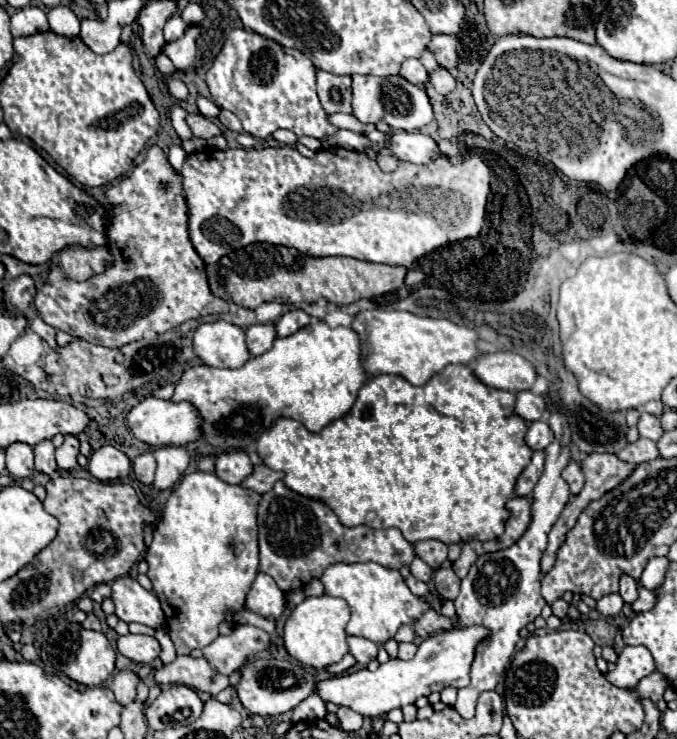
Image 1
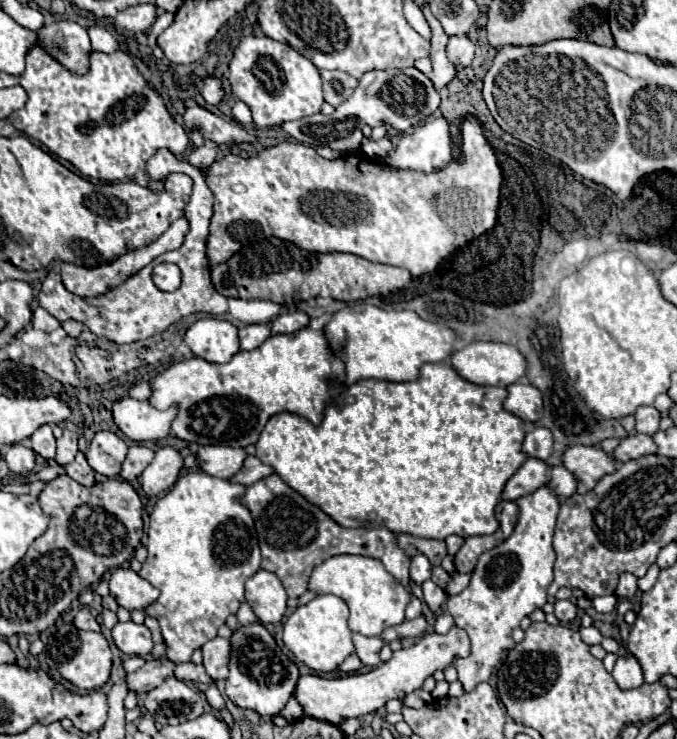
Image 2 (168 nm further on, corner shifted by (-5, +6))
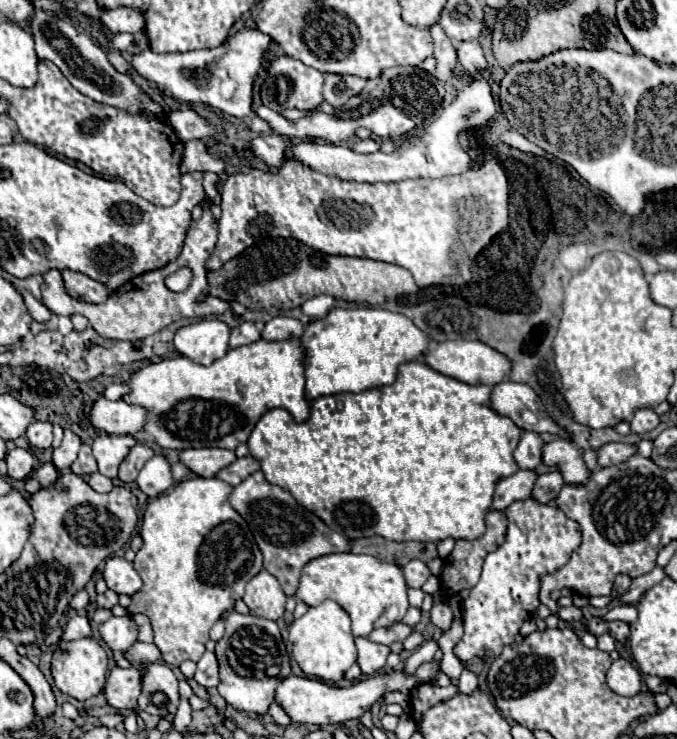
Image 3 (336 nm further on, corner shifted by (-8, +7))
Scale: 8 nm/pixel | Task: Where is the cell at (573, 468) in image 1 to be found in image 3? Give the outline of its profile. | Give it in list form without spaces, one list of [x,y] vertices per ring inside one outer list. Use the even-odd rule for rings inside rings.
[[[550,471],[550,473],[544,473],[536,479],[536,485],[532,489],[532,497],[540,503],[550,503],[558,497],[560,489],[564,485],[564,479],[558,471]]]

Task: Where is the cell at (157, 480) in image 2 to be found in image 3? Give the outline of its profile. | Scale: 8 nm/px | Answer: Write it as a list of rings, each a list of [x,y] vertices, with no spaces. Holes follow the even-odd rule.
[[[156,455],[152,457],[140,471],[138,479],[136,479],[138,487],[152,499],[158,497],[160,493],[164,493],[166,489],[170,489],[174,485],[174,479],[170,475],[170,465],[166,461],[166,457]]]

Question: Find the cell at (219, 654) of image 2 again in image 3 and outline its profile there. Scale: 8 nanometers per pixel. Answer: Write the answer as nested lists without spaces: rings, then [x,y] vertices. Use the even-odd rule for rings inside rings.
[[[206,651],[206,653],[202,655],[202,659],[198,661],[198,669],[196,669],[194,679],[196,679],[202,687],[206,687],[206,689],[218,685],[218,661],[216,661],[214,653]]]

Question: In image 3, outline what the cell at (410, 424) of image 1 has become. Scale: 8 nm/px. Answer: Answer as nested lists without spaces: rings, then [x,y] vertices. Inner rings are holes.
[[[408,361],[400,365],[396,373],[396,381],[392,385],[376,387],[376,389],[366,389],[360,393],[340,393],[340,395],[326,395],[318,397],[310,405],[310,417],[304,423],[296,423],[288,411],[284,409],[270,409],[260,417],[256,427],[252,429],[248,437],[248,449],[250,455],[260,463],[260,469],[266,477],[268,483],[282,487],[284,491],[292,493],[300,505],[304,505],[308,511],[316,513],[332,531],[344,533],[348,539],[358,539],[358,537],[372,537],[372,535],[382,535],[384,539],[390,541],[442,541],[446,537],[452,539],[476,539],[484,533],[484,517],[492,507],[492,495],[494,487],[500,479],[510,477],[518,471],[518,465],[512,457],[518,441],[520,441],[520,429],[508,419],[492,411],[490,407],[490,393],[492,387],[488,385],[468,385],[458,379],[446,377],[434,369],[430,369],[426,363],[420,361]]]

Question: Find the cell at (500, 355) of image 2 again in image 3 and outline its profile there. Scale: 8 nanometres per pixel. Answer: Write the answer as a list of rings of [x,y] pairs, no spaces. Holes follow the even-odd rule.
[[[442,341],[442,343],[436,343],[436,347],[426,349],[422,359],[426,365],[430,365],[434,371],[438,371],[442,375],[448,375],[452,379],[458,379],[458,381],[470,383],[470,385],[482,383],[482,385],[490,385],[490,387],[500,383],[502,379],[506,379],[510,373],[510,367],[512,367],[508,357],[504,357],[496,349],[484,345],[482,341]]]

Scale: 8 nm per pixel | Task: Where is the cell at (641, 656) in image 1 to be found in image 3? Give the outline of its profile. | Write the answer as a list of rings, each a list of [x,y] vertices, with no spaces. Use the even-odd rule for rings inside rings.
[[[616,659],[606,673],[606,683],[614,693],[624,697],[634,697],[640,691],[642,675],[638,673],[638,669],[634,669],[630,661]]]

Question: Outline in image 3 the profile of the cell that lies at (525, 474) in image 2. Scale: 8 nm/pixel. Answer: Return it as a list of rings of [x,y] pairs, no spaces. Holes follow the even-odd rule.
[[[516,471],[514,475],[500,479],[496,485],[492,509],[504,511],[510,503],[520,501],[520,499],[528,499],[532,495],[532,487],[534,487],[536,477],[538,475],[534,471]]]

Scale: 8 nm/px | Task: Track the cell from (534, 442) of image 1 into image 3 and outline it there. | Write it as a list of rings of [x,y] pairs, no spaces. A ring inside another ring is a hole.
[[[524,431],[522,439],[514,451],[514,461],[520,469],[534,469],[536,465],[542,463],[542,445],[544,441],[540,439],[538,433],[534,431]]]

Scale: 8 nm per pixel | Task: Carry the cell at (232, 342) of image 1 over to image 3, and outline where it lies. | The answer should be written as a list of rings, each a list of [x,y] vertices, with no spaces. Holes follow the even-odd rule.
[[[202,319],[174,335],[174,349],[194,363],[210,365],[228,351],[230,327],[218,319]]]

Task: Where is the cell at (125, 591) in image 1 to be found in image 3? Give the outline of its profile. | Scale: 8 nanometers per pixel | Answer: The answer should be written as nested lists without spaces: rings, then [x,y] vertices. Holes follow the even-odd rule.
[[[108,557],[102,575],[106,585],[116,593],[134,595],[142,587],[140,575],[134,571],[132,563],[128,563],[124,557]]]

